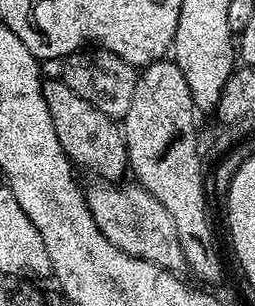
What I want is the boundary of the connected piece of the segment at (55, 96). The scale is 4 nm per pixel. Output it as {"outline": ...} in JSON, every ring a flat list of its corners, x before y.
{"outline":[[60,78,47,79,43,83,42,93,44,102,48,102,48,114,52,114,52,126,56,126,56,138,60,138,60,146,64,146,70,163,75,166,83,164,99,181,121,181,125,177,122,175,127,175,130,159,126,149,126,134,119,121,108,114,100,114,100,110,84,102,76,90,68,90]]}

